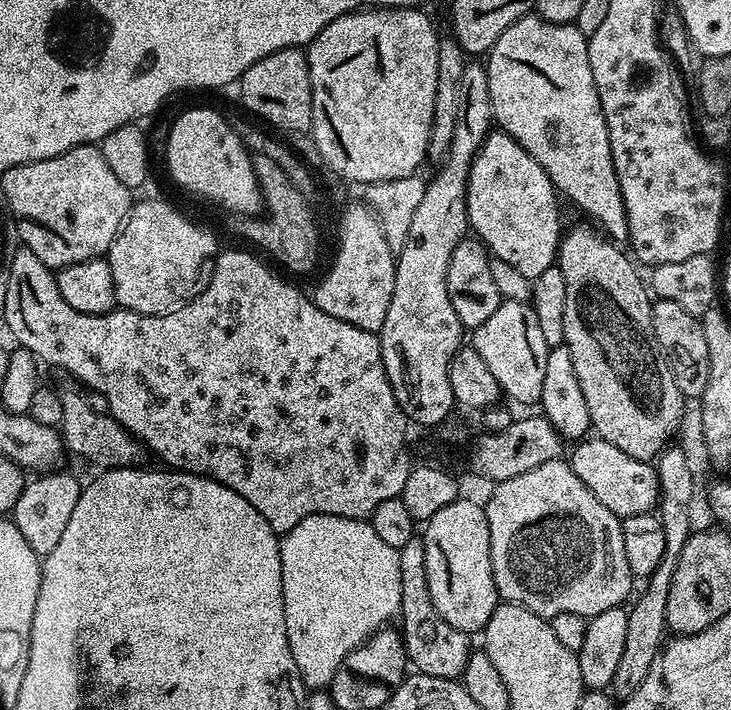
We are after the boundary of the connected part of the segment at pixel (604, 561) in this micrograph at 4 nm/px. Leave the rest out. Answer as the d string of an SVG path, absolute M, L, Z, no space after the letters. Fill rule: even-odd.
M567 459L542 462L542 466L534 466L534 470L518 474L518 478L499 481L493 488L496 489L486 499L484 513L490 526L496 595L501 601L517 604L545 618L554 614L582 614L591 618L602 614L602 610L621 607L633 595L634 577L630 562L626 562L621 517L606 510L606 506L594 498Z

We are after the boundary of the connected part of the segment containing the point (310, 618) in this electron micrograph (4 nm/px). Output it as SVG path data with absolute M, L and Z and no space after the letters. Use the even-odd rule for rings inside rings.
M314 514L302 518L302 522L294 526L294 530L283 533L280 557L286 638L290 642L290 654L298 666L300 677L304 679L305 689L327 689L344 656L399 617L398 551L386 546L386 542L382 542L382 538L374 534L374 526L367 519Z

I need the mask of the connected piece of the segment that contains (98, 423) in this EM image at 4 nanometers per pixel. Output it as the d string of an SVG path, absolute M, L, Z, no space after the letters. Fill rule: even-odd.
M60 392L62 402L62 422L58 429L64 438L64 447L69 453L81 456L88 464L93 464L96 470L109 468L135 468L145 463L145 449L140 441L135 440L122 425L110 414L96 412L88 405L85 395L76 392Z

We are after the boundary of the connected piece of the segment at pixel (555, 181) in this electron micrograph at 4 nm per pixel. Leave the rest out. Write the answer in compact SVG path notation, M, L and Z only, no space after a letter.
M529 14L514 22L514 26L502 30L502 38L498 38L492 51L487 53L486 67L495 127L510 134L510 138L514 138L514 142L518 142L518 146L522 146L522 150L526 150L526 154L546 170L550 182L563 199L565 196L573 200L590 219L597 220L592 222L598 225L603 235L613 242L627 241L626 206L622 202L622 190L610 154L606 118L590 70L588 37L576 29L575 23L555 24Z

